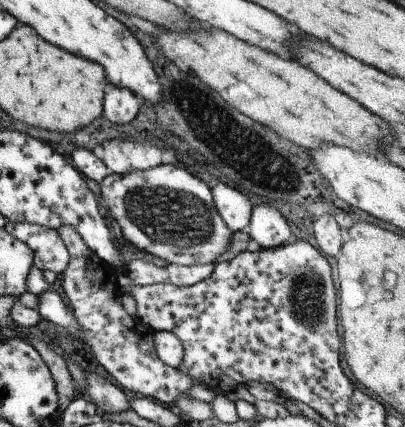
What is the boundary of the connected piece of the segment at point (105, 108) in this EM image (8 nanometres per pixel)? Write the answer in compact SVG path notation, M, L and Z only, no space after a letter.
M107 84L102 98L102 116L113 124L132 122L139 110L138 99L127 88Z

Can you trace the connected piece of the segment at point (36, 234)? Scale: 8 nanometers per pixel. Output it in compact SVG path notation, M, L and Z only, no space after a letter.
M7 222L3 227L11 237L15 237L29 247L32 252L32 264L40 271L51 271L57 276L63 272L68 263L68 252L56 230L26 222L15 224Z

